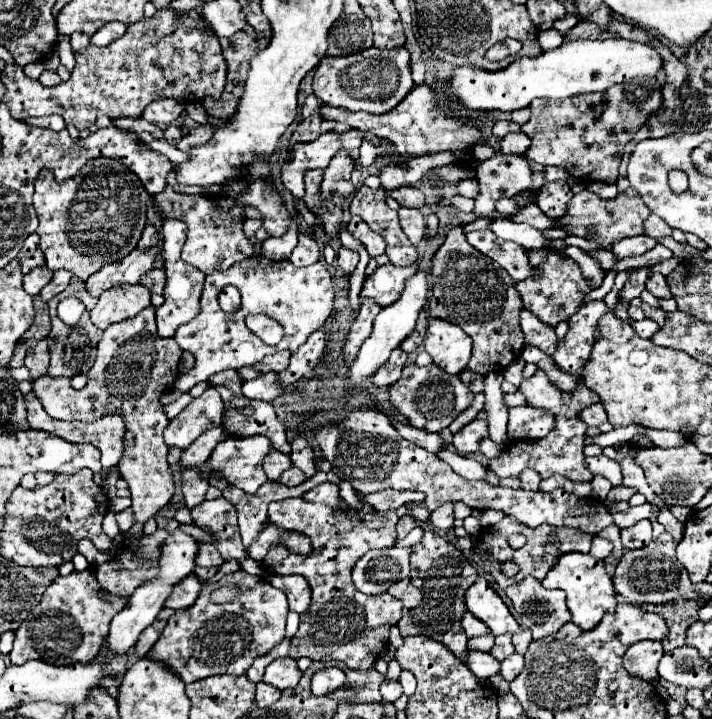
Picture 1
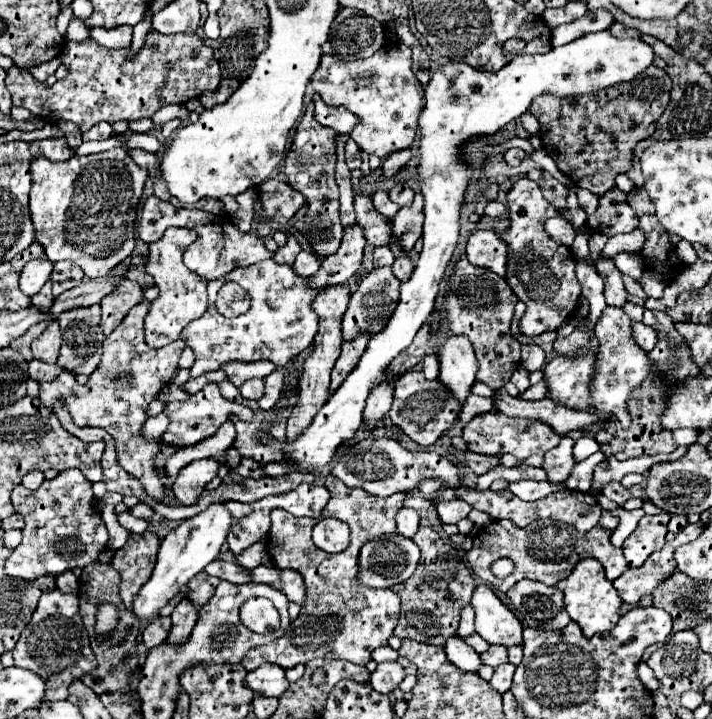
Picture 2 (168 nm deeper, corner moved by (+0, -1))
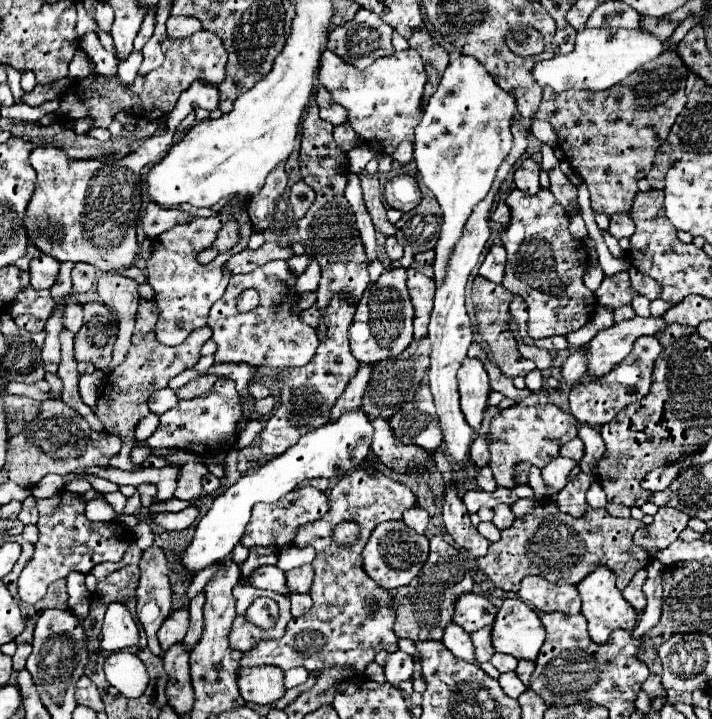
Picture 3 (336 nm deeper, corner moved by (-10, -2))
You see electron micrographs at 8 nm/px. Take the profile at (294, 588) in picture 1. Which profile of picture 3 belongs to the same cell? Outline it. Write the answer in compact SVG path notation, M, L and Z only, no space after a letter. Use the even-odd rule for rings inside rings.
M311 564L293 568L293 570L285 572L285 578L287 578L289 594L309 594L309 588L313 582L313 568L311 568Z

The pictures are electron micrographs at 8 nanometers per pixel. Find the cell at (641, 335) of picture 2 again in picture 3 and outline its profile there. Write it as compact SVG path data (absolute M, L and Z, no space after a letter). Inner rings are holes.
M639 336L633 344L633 352L623 362L619 362L607 376L601 376L599 380L577 382L571 388L571 392L569 392L571 414L579 422L585 422L589 426L599 426L599 424L611 422L623 406L641 400L649 392L651 370L653 370L653 364L655 364L659 352L661 352L661 344L655 336Z

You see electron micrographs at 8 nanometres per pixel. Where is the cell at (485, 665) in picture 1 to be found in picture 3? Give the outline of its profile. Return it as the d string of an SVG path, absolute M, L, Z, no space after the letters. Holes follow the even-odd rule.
M455 622L449 624L449 628L445 628L445 634L443 634L443 644L459 658L459 660L465 660L465 662L471 662L475 664L475 648L473 648L473 642L469 638L469 634L459 628Z

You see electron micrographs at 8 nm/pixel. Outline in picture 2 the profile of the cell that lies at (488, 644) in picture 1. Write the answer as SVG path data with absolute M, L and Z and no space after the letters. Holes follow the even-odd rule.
M473 633L473 635L465 637L465 643L467 643L467 645L471 645L479 655L481 655L483 651L487 651L487 649L489 649L489 643L487 643L481 635L477 635L477 633Z

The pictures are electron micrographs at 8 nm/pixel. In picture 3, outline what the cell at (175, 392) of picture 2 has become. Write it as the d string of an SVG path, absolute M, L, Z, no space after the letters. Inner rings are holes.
M163 388L163 390L155 392L155 396L149 398L151 412L155 412L155 414L167 412L167 410L173 408L177 402L179 402L179 398L175 396L175 390L171 390L171 388Z

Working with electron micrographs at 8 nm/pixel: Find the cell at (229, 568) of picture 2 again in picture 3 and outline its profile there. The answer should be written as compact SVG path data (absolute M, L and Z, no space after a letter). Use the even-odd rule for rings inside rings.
M261 566L261 568L255 568L247 580L239 580L243 584L251 584L253 588L263 588L263 590L273 590L273 592L283 592L287 594L287 586L285 586L285 580L283 580L285 572L279 570L277 566Z

